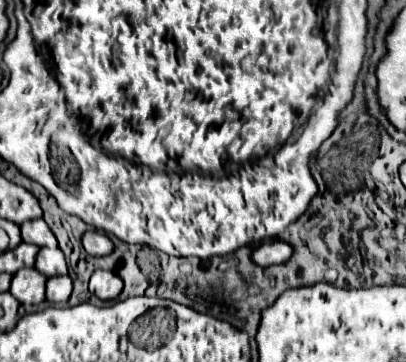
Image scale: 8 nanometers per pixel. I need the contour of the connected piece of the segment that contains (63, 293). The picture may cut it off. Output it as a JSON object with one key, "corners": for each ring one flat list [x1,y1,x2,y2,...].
{"corners":[[54,276,46,282,46,300,48,302,66,302,72,294,70,276]]}

